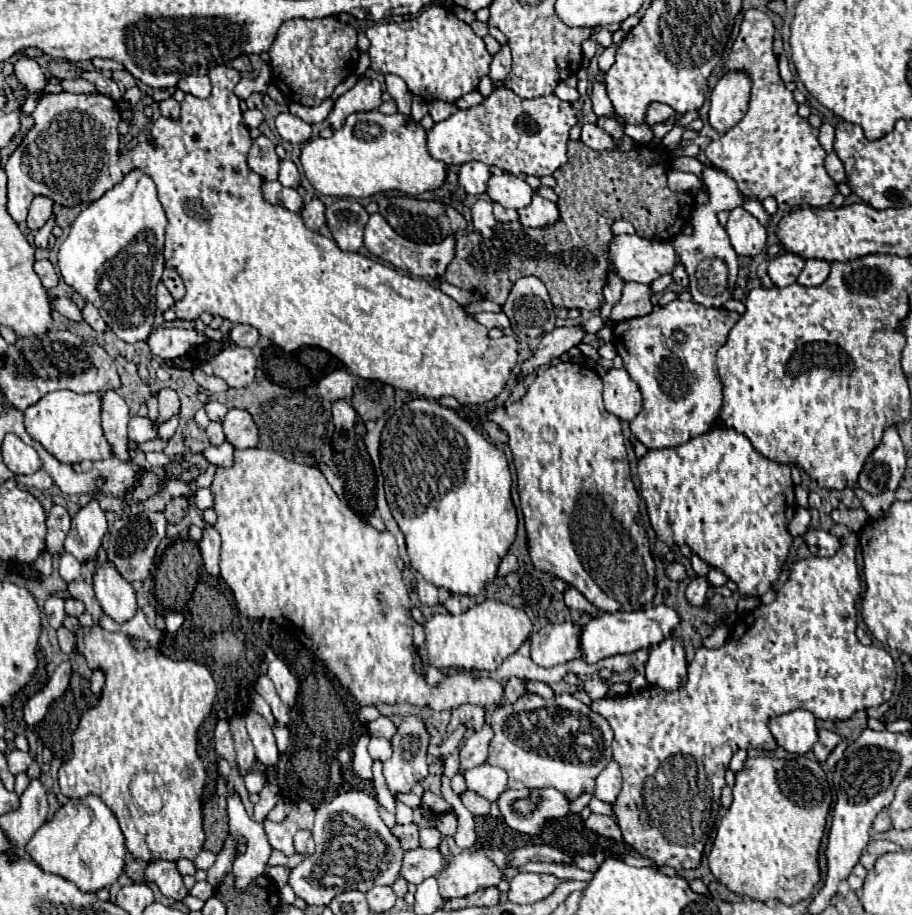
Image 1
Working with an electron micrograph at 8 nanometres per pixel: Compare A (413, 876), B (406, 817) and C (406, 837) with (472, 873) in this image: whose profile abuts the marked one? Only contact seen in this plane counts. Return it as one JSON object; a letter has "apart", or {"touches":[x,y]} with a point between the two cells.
{"A":{"touches":[442,868]},"B":"apart","C":"apart"}

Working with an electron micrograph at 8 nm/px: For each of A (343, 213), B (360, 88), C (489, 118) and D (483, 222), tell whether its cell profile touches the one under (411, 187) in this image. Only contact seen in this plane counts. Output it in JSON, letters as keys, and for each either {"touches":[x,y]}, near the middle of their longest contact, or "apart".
{"A":{"touches":[346,197]},"B":{"touches":[351,114]},"C":{"touches":[429,153]},"D":"apart"}

